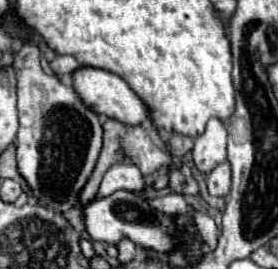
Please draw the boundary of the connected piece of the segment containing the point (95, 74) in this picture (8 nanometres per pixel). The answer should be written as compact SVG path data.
M81 68L77 70L77 74L73 74L73 86L81 100L97 114L105 114L127 126L141 126L145 120L149 120L149 106L129 88L129 84L123 78L119 78L113 72L99 68Z

